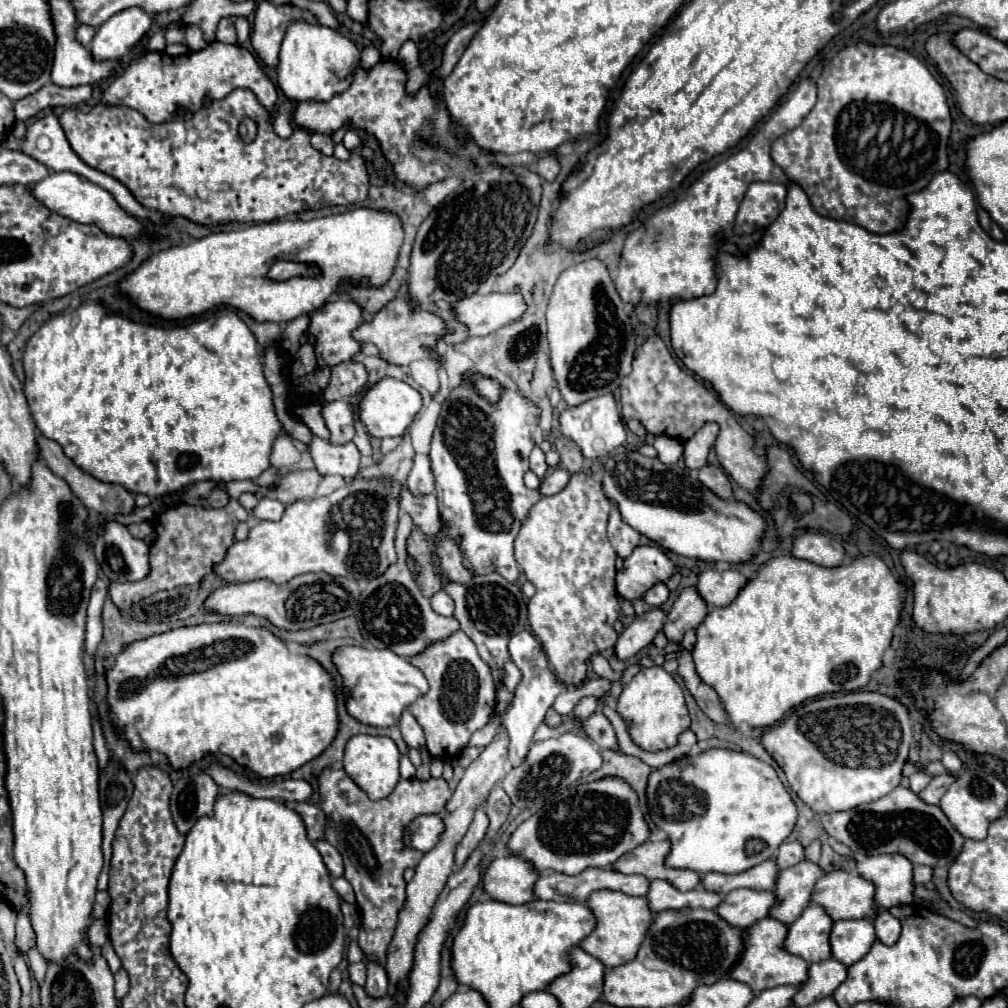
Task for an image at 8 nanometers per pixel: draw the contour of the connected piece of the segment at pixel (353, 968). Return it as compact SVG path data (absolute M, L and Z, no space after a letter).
M364 962L350 964L348 966L348 972L350 972L350 982L354 982L358 986L364 986L366 984L366 964Z

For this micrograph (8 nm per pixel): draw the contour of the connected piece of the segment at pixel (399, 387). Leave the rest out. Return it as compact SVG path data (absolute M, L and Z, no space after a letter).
M384 378L378 384L374 384L370 390L366 390L362 402L360 402L360 420L366 424L368 432L376 438L398 438L406 432L406 428L412 424L414 416L422 408L422 396L418 390L414 390L410 384L394 380L394 378Z

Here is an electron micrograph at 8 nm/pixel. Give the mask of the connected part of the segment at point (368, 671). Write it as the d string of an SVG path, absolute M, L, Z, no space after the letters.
M344 646L334 652L334 664L344 678L344 688L350 694L348 714L370 726L392 726L400 720L400 714L420 696L428 692L424 674L410 664L408 658L394 654L392 650L368 650L362 646Z

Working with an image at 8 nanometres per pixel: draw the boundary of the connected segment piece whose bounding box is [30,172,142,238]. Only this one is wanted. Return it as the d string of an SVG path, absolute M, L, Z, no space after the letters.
M50 172L48 178L32 184L30 192L38 202L48 206L48 210L56 210L56 214L64 214L66 218L72 218L74 222L80 222L80 224L100 226L100 230L104 230L106 234L122 236L122 238L128 238L128 236L136 238L142 230L142 222L126 214L104 188L88 182L86 178L80 178L78 174Z

